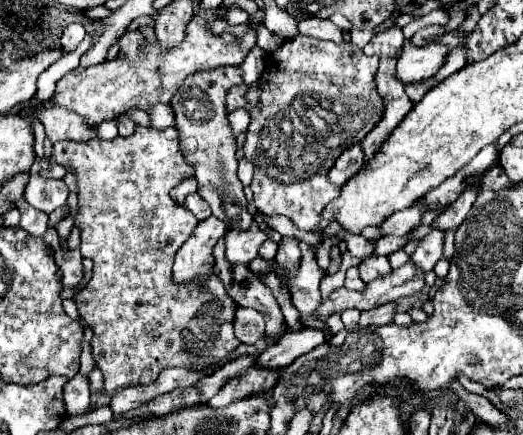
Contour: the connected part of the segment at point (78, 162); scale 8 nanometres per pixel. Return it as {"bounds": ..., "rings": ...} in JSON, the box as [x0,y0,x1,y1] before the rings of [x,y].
{"bounds":[53,126,241,392],"rings":[[[137,126],[135,134],[129,136],[129,138],[113,138],[113,140],[93,138],[89,142],[57,142],[57,146],[53,146],[53,156],[55,156],[57,164],[61,164],[65,170],[73,170],[75,176],[77,176],[79,212],[73,218],[73,226],[79,228],[79,234],[81,234],[81,256],[93,260],[93,278],[75,296],[75,304],[79,308],[79,314],[93,328],[91,350],[93,350],[93,358],[95,358],[97,368],[103,372],[105,390],[115,392],[117,388],[127,388],[127,386],[133,386],[133,384],[151,384],[159,376],[161,368],[167,368],[167,366],[209,366],[209,362],[217,362],[217,358],[225,358],[225,354],[231,354],[241,344],[233,334],[233,316],[235,316],[237,304],[229,298],[229,294],[225,294],[225,288],[221,286],[221,280],[211,272],[211,274],[207,274],[207,280],[203,284],[197,284],[197,282],[179,282],[177,284],[177,282],[173,282],[171,266],[173,266],[175,252],[177,252],[179,244],[183,244],[189,238],[189,234],[193,234],[193,230],[199,222],[197,218],[193,218],[193,214],[189,214],[183,206],[179,206],[169,196],[171,188],[177,186],[177,182],[181,182],[181,178],[193,176],[193,166],[185,166],[185,160],[181,158],[181,152],[179,152],[179,146],[177,146],[177,130],[173,130],[173,128],[149,130],[149,128]]]}

